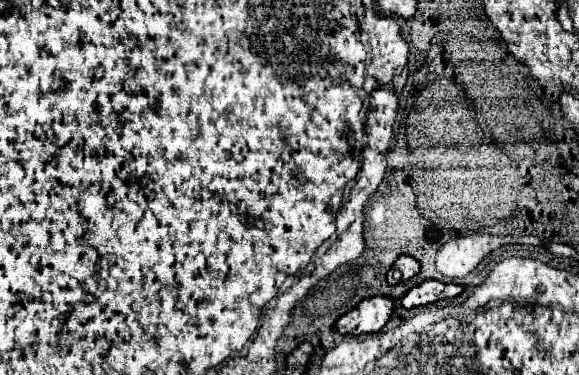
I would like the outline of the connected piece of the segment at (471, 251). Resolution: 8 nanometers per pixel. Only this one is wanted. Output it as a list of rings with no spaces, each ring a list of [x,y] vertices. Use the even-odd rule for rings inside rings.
[[[470,234],[446,242],[436,256],[436,268],[450,278],[468,276],[492,250],[500,248],[504,240],[500,236]]]

